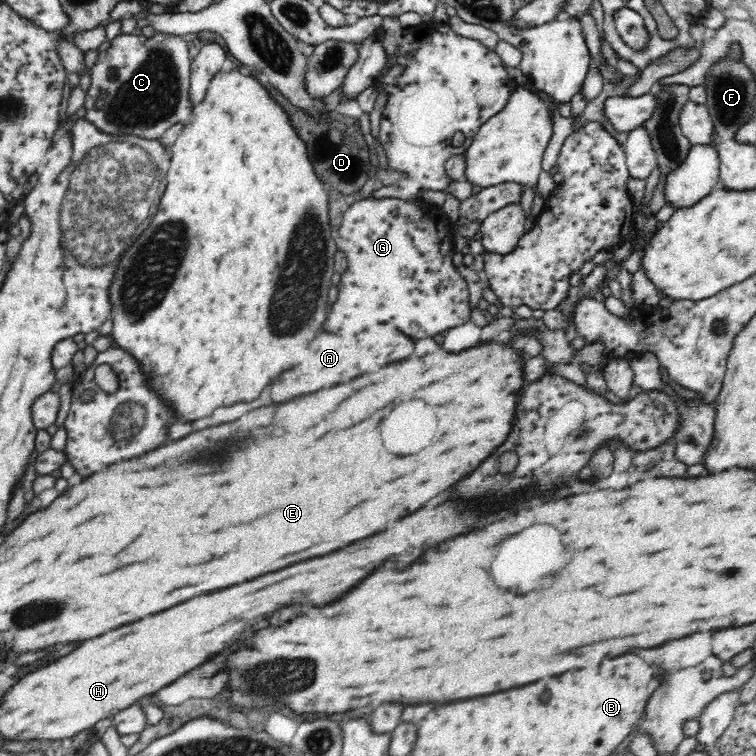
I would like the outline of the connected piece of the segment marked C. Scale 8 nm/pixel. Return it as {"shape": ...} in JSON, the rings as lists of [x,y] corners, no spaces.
{"shape":[[[120,33],[111,40],[111,46],[96,60],[91,70],[90,86],[86,91],[86,113],[81,118],[93,124],[100,132],[118,136],[118,134],[133,134],[144,140],[160,140],[168,128],[174,124],[185,125],[192,114],[189,103],[191,59],[188,47],[180,35],[173,39],[164,39],[155,34],[148,39],[143,35],[136,36]]]}

